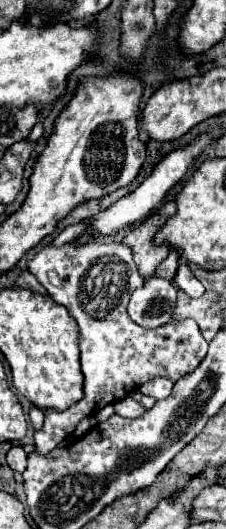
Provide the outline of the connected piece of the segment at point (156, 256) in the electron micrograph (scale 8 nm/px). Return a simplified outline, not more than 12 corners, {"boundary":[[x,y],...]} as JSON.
{"boundary":[[157,215],[135,225],[123,245],[133,251],[141,277],[153,277],[169,249],[153,245],[165,221]]}

